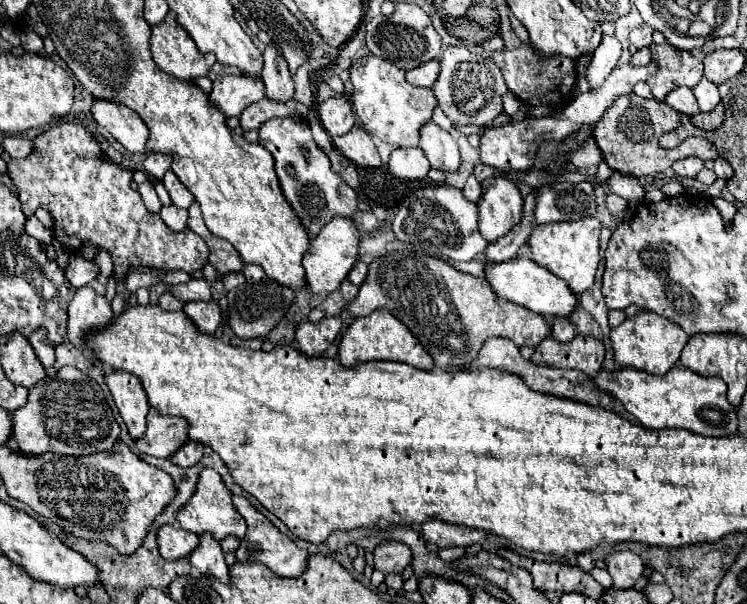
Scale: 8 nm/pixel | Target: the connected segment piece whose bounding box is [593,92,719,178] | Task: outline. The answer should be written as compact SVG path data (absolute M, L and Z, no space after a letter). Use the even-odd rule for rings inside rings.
M631 92L627 96L621 96L619 100L615 100L615 104L611 104L611 108L607 108L603 118L595 126L593 138L595 138L597 146L601 148L603 158L609 164L609 168L613 168L621 174L635 176L635 178L663 172L673 162L687 158L687 156L697 156L701 160L719 158L717 148L709 140L707 140L707 148L675 148L675 150L661 148L659 138L665 132L675 130L677 126L679 126L679 112L671 110L671 106L667 106L665 102L659 102L655 98L639 98L637 94Z

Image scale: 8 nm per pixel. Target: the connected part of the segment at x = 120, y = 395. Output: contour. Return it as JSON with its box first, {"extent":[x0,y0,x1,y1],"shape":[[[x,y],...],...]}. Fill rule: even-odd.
{"extent":[105,368,151,440],"shape":[[[105,368],[105,384],[113,394],[113,400],[129,428],[129,436],[133,440],[141,438],[145,434],[147,426],[147,412],[151,410],[149,400],[145,396],[143,384],[135,374],[123,372],[123,370],[113,370]]]}

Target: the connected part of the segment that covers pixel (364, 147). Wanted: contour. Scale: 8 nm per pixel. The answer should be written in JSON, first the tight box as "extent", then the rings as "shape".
{"extent":[333,126,381,168],"shape":[[[353,126],[345,136],[333,140],[335,148],[359,168],[379,168],[381,160],[375,144],[363,128]]]}

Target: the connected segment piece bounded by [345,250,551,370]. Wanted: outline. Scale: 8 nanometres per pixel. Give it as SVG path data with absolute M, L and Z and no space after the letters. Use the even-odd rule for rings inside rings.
M407 250L391 252L387 256L377 258L369 266L367 280L359 288L359 294L353 302L345 306L345 310L353 316L369 316L377 308L387 308L395 318L399 318L423 344L423 348L433 356L435 366L439 368L453 368L453 370L469 370L475 362L475 356L479 356L479 348L483 348L485 340L491 336L501 336L513 340L517 346L539 346L545 338L549 338L549 324L543 316L529 312L527 308L521 308L517 304L511 304L507 300L495 298L493 290L489 288L485 278L475 278L469 274L463 274L449 266L447 262L427 256L427 254L415 254Z

